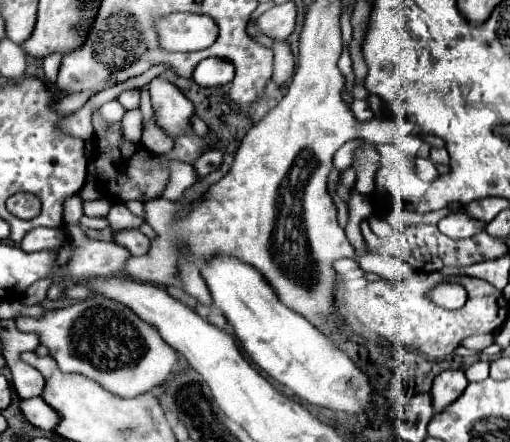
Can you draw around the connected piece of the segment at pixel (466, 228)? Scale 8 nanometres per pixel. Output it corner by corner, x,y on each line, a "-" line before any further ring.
446,215
440,219
438,229
448,235
450,239
464,239
474,233
480,233
485,230
487,223
472,219
468,215

